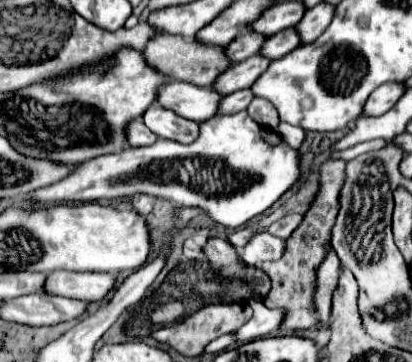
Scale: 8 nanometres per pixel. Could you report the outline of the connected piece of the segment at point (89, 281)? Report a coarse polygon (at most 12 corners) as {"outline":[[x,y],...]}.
{"outline":[[52,272],[44,292],[76,300],[102,300],[114,274]]}

